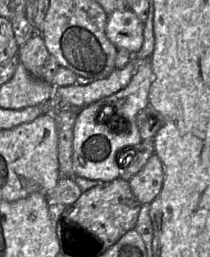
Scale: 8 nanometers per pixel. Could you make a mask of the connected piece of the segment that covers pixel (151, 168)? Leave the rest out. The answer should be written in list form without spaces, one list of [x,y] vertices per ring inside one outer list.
[[[154,153],[130,180],[130,188],[141,205],[151,204],[160,193],[164,180],[163,165]]]

